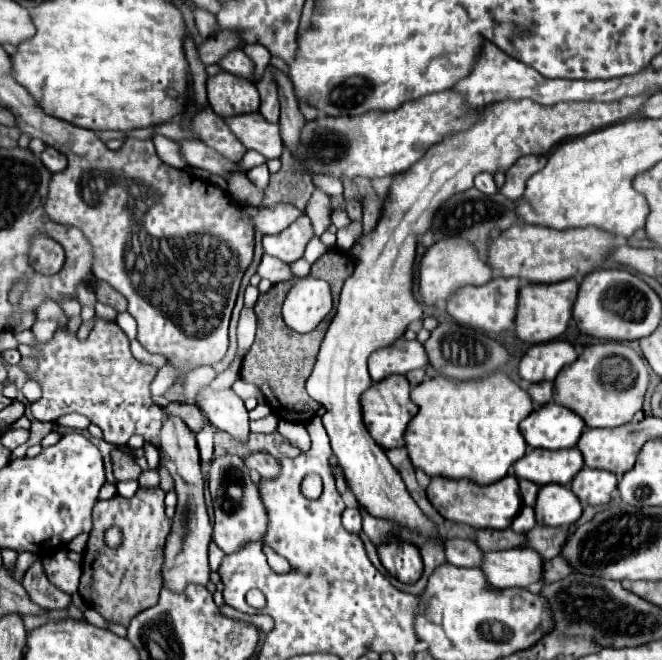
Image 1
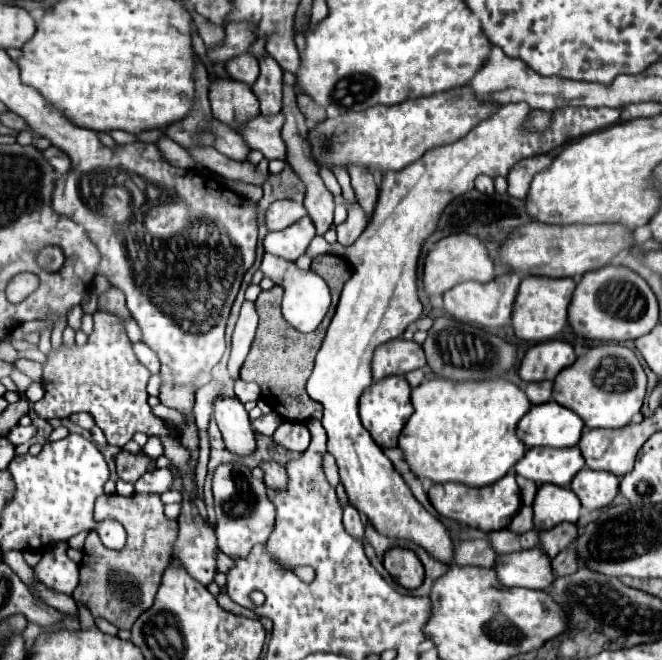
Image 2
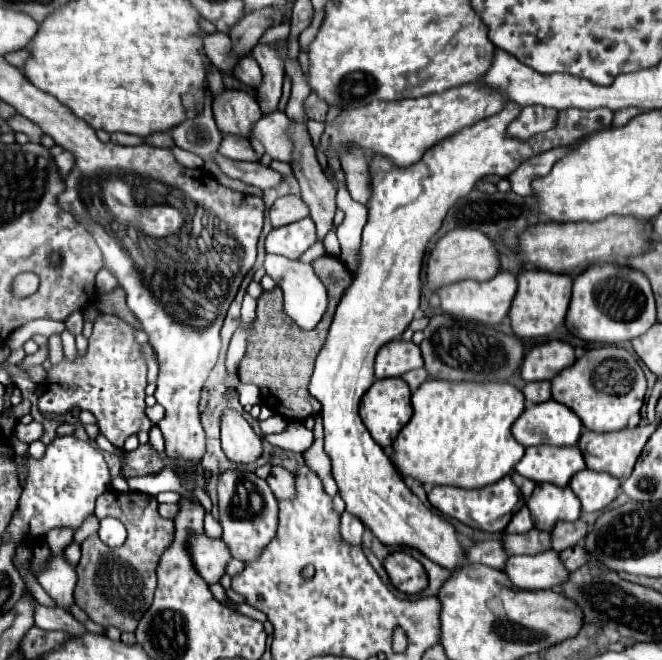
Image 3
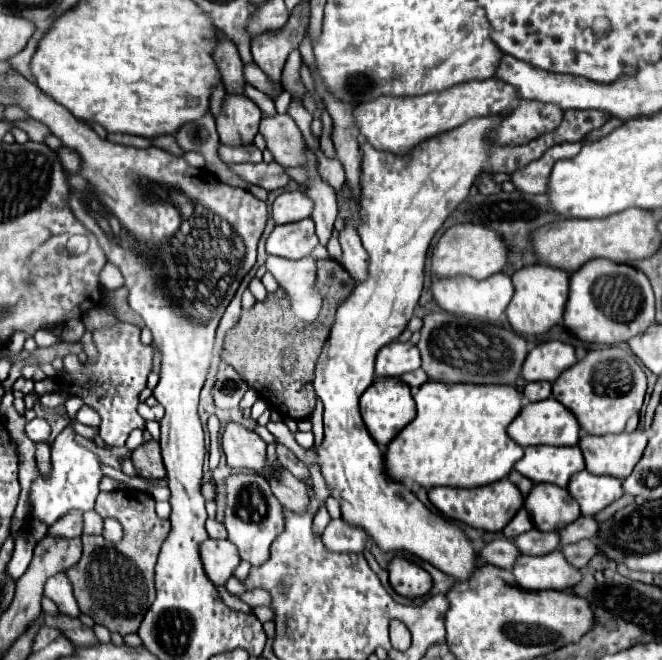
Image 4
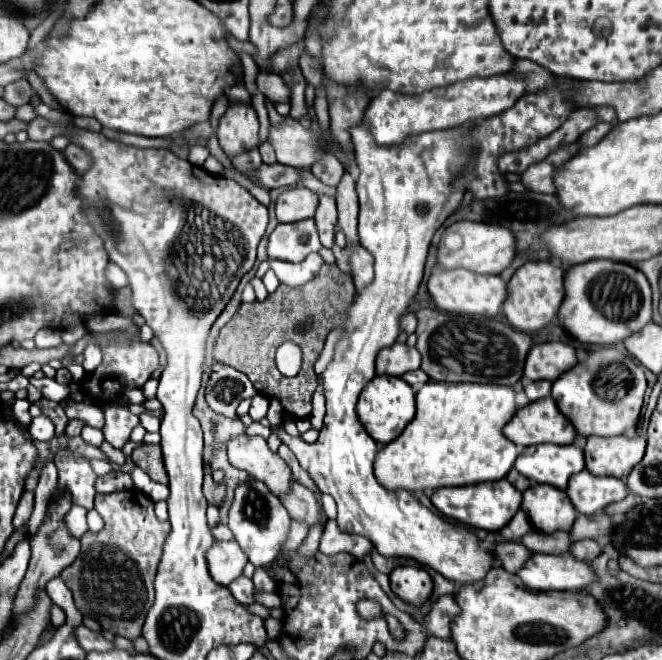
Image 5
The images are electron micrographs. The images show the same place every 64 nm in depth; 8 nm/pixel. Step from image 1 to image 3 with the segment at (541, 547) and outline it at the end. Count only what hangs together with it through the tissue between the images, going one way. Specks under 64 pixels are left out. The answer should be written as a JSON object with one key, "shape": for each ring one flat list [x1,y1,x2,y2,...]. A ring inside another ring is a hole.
{"shape":[[578,518,576,522,556,524,556,528,552,530,552,548,556,552,562,552,568,546,576,546,586,538,588,532,590,532,590,526,582,518]]}

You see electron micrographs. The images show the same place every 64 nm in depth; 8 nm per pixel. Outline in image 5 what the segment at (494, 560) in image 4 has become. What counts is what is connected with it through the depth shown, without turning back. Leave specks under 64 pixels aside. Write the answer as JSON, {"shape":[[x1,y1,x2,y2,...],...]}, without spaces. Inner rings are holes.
{"shape":[[504,540,504,542,496,544,494,556,498,558,498,562,500,562,500,566,504,570,516,574,526,564,526,560,532,556,532,552,524,544,520,544,520,542]]}

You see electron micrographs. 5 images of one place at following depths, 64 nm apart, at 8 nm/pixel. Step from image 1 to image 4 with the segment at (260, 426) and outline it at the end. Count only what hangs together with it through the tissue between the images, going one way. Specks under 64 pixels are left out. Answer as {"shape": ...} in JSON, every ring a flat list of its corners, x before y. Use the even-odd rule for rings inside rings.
{"shape":[[566,110,562,124,548,134,542,134,540,138,534,140,534,144,524,144,524,146,490,146,486,142,488,130,496,128,500,124,502,116,486,116,486,118,472,118,466,124,442,132,438,136,432,136,418,144,408,156,396,156,392,152,382,152,372,148,366,140,360,142,360,152,362,152,362,176,360,176,360,224,358,224,358,234,362,240,362,246,370,254,370,276,368,280,356,284,352,296,338,308,332,332,330,332,330,350,328,350,328,360,324,364,316,366,316,378,314,378,314,390,324,402,324,440,320,446,314,448,302,448,290,430,284,426,284,422,268,422,268,430,274,434,278,444,284,444,290,448,298,460,302,460,306,466,318,464,320,472,330,488,330,494,340,502,342,518,350,526,366,530,366,534,376,542,376,546,382,552,392,552,392,550,404,550,420,560,430,562,444,574,456,578,456,580,468,580,476,568,480,568,482,560,478,558,478,552,472,548,470,538,466,532,446,520,440,514,434,514,428,510,404,484,390,482,384,474,384,458,378,448,378,444,372,440,368,434,360,410,358,410,358,398,362,392,374,382,374,358,378,350,390,342,394,342,402,330,406,328,408,320,414,314,414,308,418,304,422,284,424,284,424,262,428,254,430,240,434,238,436,230,444,224,444,220,456,210,456,206,468,196,468,190,476,176,482,170,492,170,492,172,506,172,512,174,532,160,538,160,550,146,562,144,562,142,578,142,584,140,584,136,600,128,606,120,606,112,598,110]]}

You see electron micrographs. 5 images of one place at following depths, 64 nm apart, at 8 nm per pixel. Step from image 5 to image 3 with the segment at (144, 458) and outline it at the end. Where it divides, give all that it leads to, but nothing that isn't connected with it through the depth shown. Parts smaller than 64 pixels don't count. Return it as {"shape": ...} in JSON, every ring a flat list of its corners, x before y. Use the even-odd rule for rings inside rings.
{"shape":[[150,444,138,446,134,452,126,452,126,476,144,476,144,474,158,474,164,468,162,458]]}

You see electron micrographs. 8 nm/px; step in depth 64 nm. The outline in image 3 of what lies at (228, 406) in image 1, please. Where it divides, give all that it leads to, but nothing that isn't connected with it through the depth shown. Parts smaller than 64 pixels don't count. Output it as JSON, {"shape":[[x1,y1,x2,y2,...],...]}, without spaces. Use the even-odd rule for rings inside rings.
{"shape":[[236,410,222,416,222,450,236,464,252,464,262,456,262,438]]}

